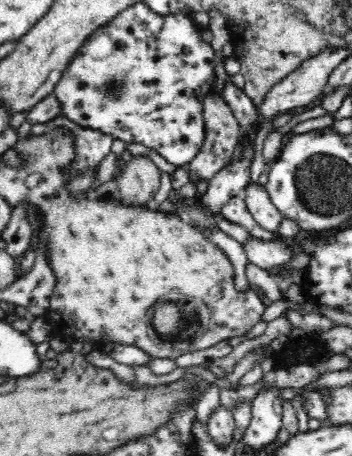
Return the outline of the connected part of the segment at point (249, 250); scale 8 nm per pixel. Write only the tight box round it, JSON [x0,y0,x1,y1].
[242,236,295,269]

